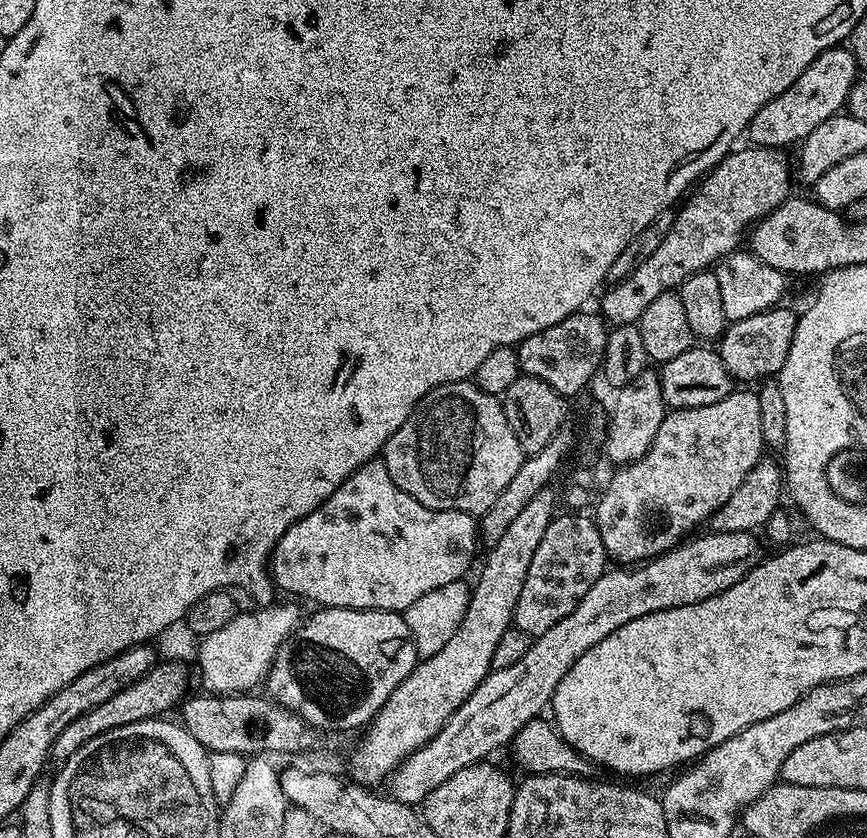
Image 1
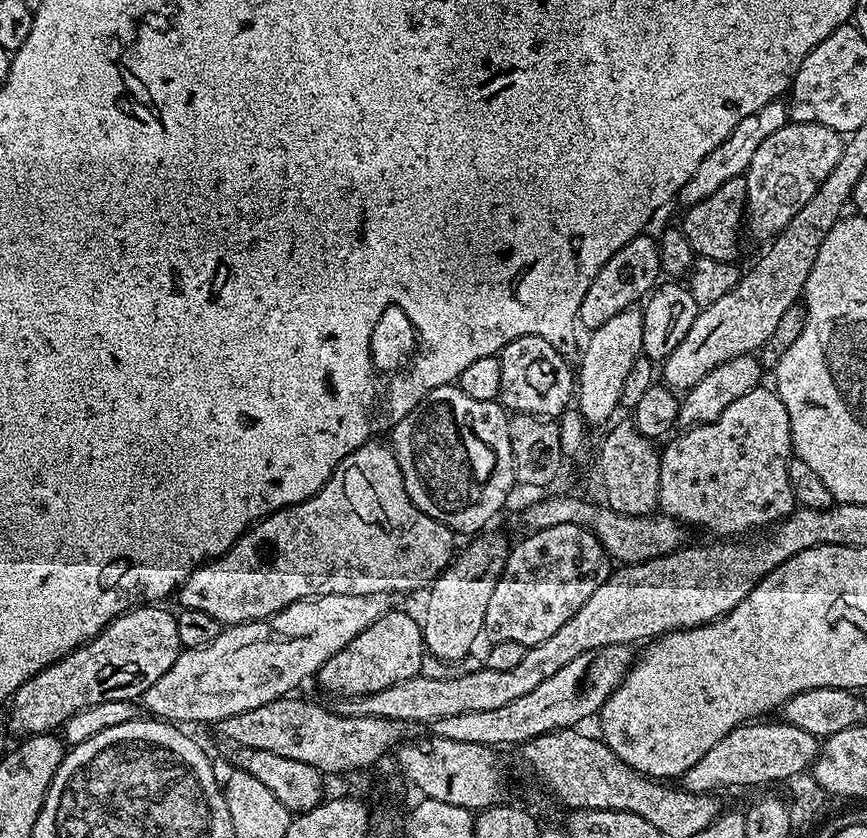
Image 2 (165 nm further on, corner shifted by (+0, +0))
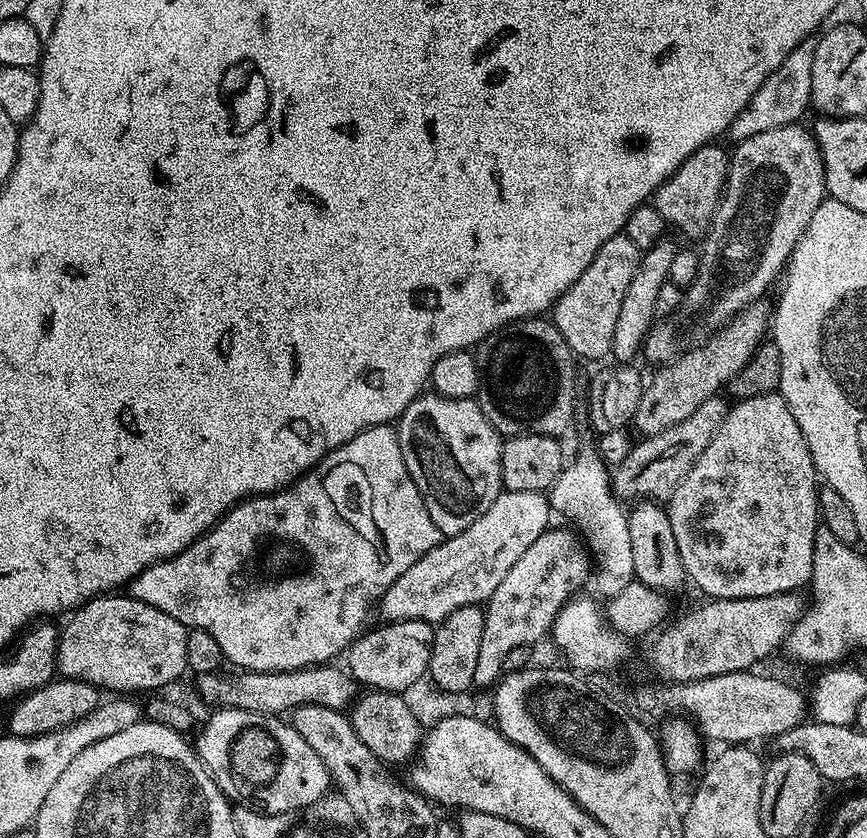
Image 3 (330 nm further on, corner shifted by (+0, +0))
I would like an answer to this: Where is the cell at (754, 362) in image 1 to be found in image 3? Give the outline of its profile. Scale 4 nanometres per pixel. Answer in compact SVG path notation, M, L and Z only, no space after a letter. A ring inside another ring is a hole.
M720 394L711 396L709 400L702 402L702 406L698 406L698 410L694 410L694 414L690 414L690 418L678 422L678 426L670 426L670 430L662 430L662 434L641 439L641 444L640 441L633 443L630 454L626 454L626 458L622 458L622 462L615 465L611 473L612 491L617 497L625 501L635 501L637 498L651 498L656 502L667 501L678 482L686 478L702 450L710 446L710 438L714 438L718 426L722 426L722 422L728 417L730 404L722 397Z

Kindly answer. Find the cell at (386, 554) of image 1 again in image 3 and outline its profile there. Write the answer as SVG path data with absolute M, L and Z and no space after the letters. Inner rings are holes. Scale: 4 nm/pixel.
M379 424L362 430L350 438L350 442L335 448L316 467L305 472L295 484L290 484L278 492L240 501L186 550L171 556L169 560L150 565L145 572L139 572L130 585L130 595L138 602L146 602L146 606L154 606L154 610L170 614L170 618L174 618L189 630L206 630L214 637L214 642L222 646L225 661L229 665L237 664L237 669L246 672L289 672L295 668L320 666L331 661L328 660L331 656L336 656L339 652L341 655L348 645L361 635L360 627L363 626L368 611L371 608L373 611L374 605L386 594L390 585L399 576L406 574L406 570L410 570L410 566L414 566L418 558L434 550L434 546L438 546L441 539L438 526L434 526L426 510L426 502L422 502L422 494L418 494L418 486L414 486L414 478L410 478L410 470L406 470L406 462L402 462L402 446L397 429L387 424Z

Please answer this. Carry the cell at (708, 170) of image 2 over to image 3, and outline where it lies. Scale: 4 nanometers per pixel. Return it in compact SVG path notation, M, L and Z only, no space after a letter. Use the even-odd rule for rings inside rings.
M808 36L790 54L762 86L758 86L758 94L750 98L748 105L740 111L738 118L728 128L727 135L733 136L733 141L739 142L750 138L754 134L762 134L765 130L778 130L787 124L795 124L802 120L804 111L809 111L812 102L812 71L814 70L814 50L817 37Z

